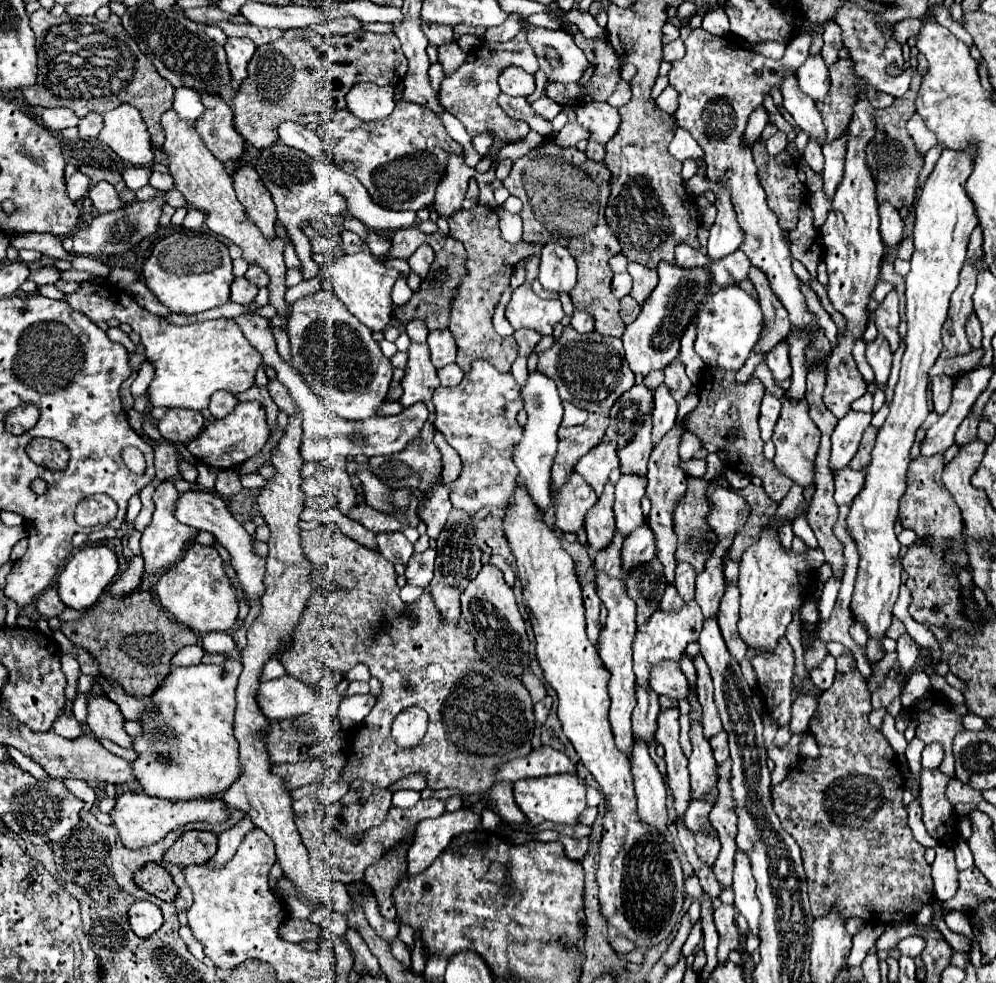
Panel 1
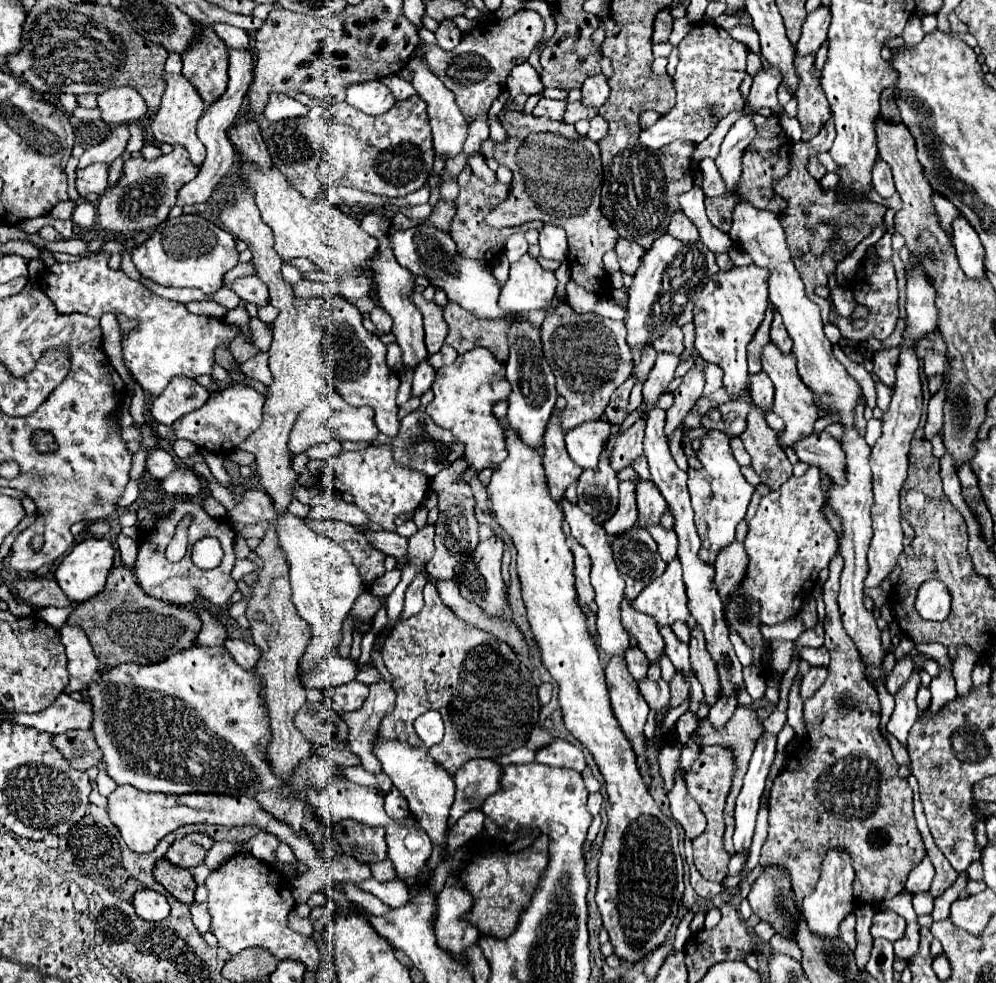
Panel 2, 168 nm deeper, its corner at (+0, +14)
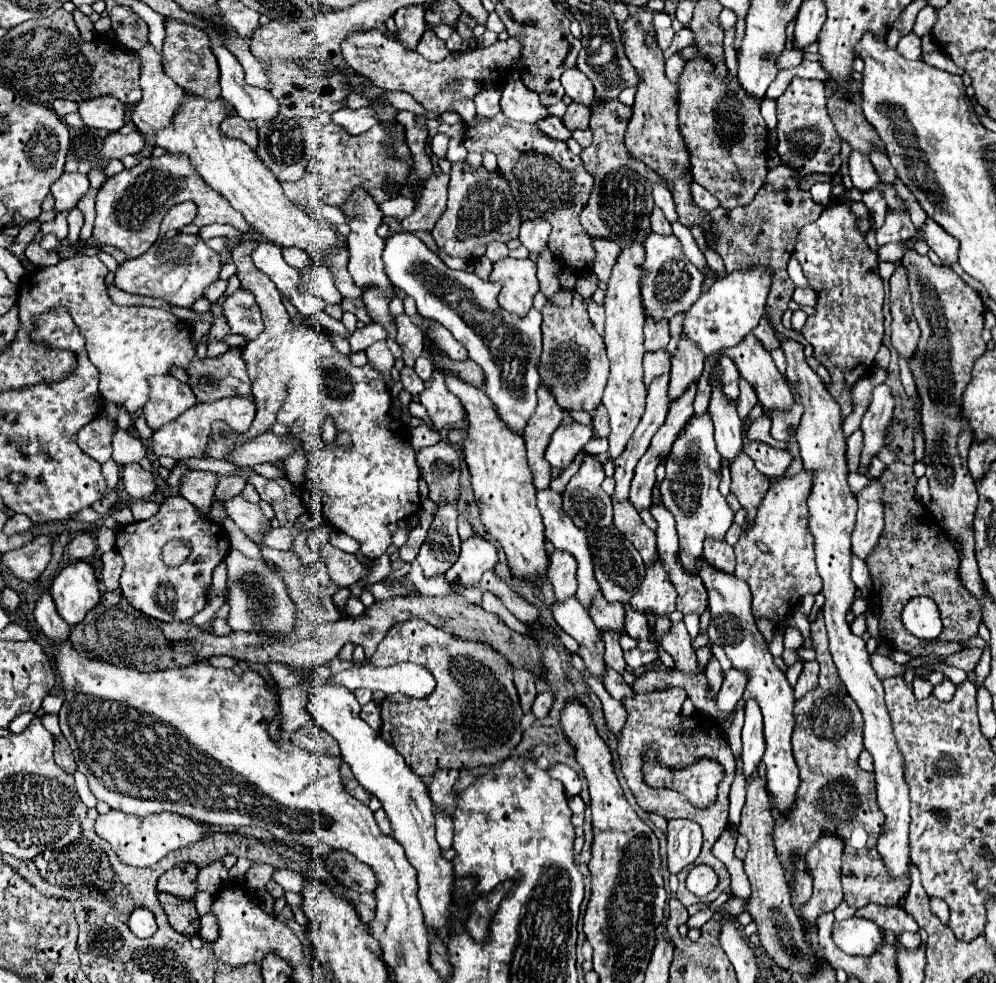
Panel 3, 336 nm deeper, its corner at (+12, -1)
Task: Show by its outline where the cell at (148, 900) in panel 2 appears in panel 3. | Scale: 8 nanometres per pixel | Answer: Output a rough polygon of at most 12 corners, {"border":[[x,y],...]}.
{"border":[[144,907],[132,911],[128,927],[140,939],[158,929],[154,913]]}

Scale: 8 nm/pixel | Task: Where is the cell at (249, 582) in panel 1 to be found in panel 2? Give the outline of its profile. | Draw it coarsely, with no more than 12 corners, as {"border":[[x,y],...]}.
{"border":[[178,466],[160,480],[168,494],[194,498],[200,478],[190,468]]}

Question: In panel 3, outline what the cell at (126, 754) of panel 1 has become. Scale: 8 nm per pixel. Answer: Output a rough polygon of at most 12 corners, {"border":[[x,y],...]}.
{"border":[[44,715],[42,725],[58,739],[62,737],[58,717]]}

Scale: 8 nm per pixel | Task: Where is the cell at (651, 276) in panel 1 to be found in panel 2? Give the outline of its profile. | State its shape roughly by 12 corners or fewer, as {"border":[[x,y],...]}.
{"border":[[626,238],[616,240],[620,270],[634,274],[644,248]]}

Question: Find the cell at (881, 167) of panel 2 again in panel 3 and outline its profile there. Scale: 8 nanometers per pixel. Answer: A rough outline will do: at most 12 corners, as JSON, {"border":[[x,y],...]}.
{"border":[[852,151],[850,179],[856,189],[876,187],[876,175],[870,159]]}

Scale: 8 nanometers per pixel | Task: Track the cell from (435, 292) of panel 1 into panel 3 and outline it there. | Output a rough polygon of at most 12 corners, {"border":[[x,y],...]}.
{"border":[[432,175],[404,231],[432,231],[446,211],[448,175]]}

